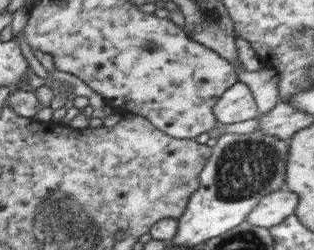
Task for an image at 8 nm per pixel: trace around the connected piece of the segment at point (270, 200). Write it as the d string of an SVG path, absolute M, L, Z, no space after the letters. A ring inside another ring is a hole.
M279 189L263 196L247 215L246 220L251 222L253 227L270 229L290 217L295 208L297 208L297 196L293 192Z

